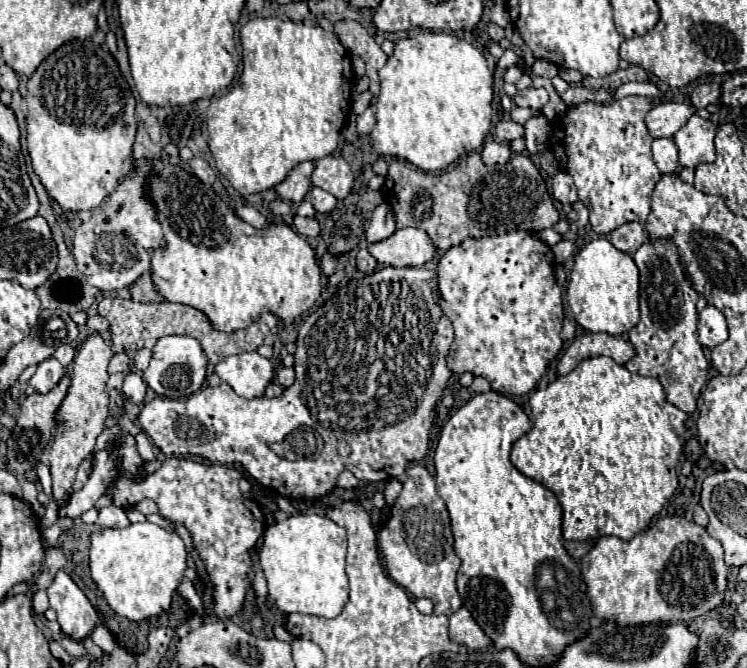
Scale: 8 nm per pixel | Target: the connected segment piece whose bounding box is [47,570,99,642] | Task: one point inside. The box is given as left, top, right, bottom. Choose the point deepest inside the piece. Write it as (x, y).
(77, 618)

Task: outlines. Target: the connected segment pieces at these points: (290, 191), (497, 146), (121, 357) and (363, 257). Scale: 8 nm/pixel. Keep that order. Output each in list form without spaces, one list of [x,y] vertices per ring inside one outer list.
[[[303,162],[299,166],[295,166],[285,176],[285,180],[279,182],[273,190],[281,196],[281,200],[289,200],[289,202],[299,204],[311,188],[311,182],[309,182],[311,172],[313,172],[313,162]]]
[[[487,142],[483,146],[483,152],[481,152],[481,158],[487,166],[495,166],[495,164],[505,164],[511,156],[511,150],[509,150],[509,144],[505,142]]]
[[[115,354],[109,362],[109,374],[117,372],[129,372],[129,356],[127,354]]]
[[[361,248],[357,254],[357,270],[363,274],[373,274],[375,268],[377,268],[377,260],[365,248]]]

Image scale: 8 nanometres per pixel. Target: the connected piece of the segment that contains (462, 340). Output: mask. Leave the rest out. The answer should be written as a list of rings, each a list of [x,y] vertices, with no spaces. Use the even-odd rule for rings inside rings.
[[[517,230],[517,232],[511,232],[511,234],[505,234],[505,236],[493,236],[493,238],[465,238],[461,244],[449,248],[437,262],[437,294],[439,294],[439,308],[441,312],[451,320],[453,324],[453,330],[455,330],[455,338],[449,346],[449,354],[447,354],[447,366],[453,374],[461,376],[463,372],[471,372],[475,376],[481,376],[485,380],[491,382],[491,388],[499,394],[505,394],[505,396],[521,396],[521,394],[527,394],[531,392],[537,382],[541,380],[541,376],[545,374],[547,366],[551,364],[551,360],[555,360],[555,356],[559,354],[561,346],[563,346],[563,340],[559,336],[559,330],[563,326],[563,300],[561,300],[561,288],[557,286],[557,280],[555,280],[555,262],[553,262],[553,252],[551,248],[539,240],[537,234],[531,234],[531,232],[525,232],[525,230]]]

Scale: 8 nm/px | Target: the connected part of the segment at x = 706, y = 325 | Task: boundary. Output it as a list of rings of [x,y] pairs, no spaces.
[[[705,306],[699,312],[699,324],[697,324],[697,332],[699,332],[699,344],[707,346],[707,348],[715,348],[717,344],[725,342],[729,332],[727,332],[727,322],[721,310],[717,310],[715,306]]]

